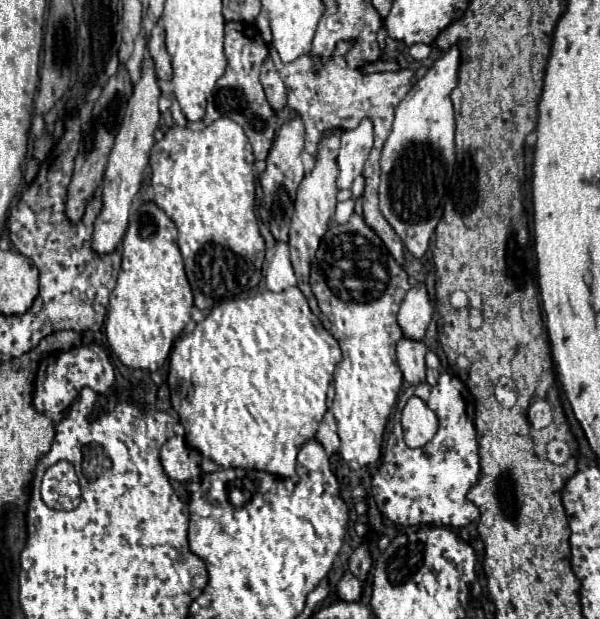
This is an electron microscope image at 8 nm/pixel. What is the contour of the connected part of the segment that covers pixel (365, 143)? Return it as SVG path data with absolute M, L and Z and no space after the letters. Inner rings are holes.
M363 119L357 129L343 131L341 149L337 155L337 189L351 189L351 183L361 175L363 165L369 157L373 145L373 125L369 119Z

